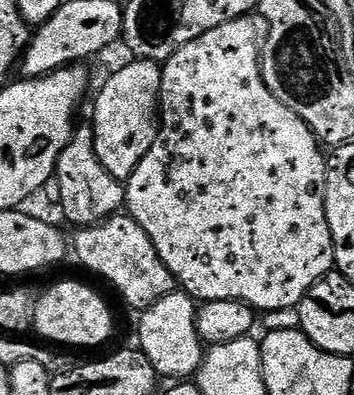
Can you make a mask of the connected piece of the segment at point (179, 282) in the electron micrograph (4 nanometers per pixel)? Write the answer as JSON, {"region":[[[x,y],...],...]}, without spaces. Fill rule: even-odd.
{"region":[[[248,17],[236,18],[227,24],[219,24],[219,28],[211,28],[211,32],[203,32],[203,36],[199,36],[195,40],[191,40],[191,44],[183,44],[183,48],[179,48],[171,57],[161,66],[161,104],[159,107],[159,125],[157,135],[155,136],[155,144],[151,144],[151,152],[147,152],[147,156],[143,156],[143,160],[139,160],[139,164],[135,168],[135,172],[125,186],[125,206],[130,218],[134,218],[139,224],[139,228],[143,228],[143,232],[147,232],[147,236],[151,240],[151,244],[155,244],[155,252],[159,252],[159,260],[163,260],[163,264],[167,264],[167,268],[171,272],[174,283],[190,298],[198,303],[214,302],[215,300],[235,300],[253,307],[254,311],[266,312],[270,310],[291,309],[300,307],[301,301],[307,296],[307,292],[314,284],[324,278],[326,274],[334,269],[333,265],[333,241],[331,240],[331,228],[327,224],[327,212],[325,211],[325,179],[327,177],[327,154],[323,149],[322,143],[317,141],[313,135],[313,129],[310,128],[295,112],[291,112],[291,108],[287,108],[287,104],[283,104],[271,92],[271,88],[267,88],[267,84],[261,75],[261,48],[259,45],[259,30],[249,23]]]}

